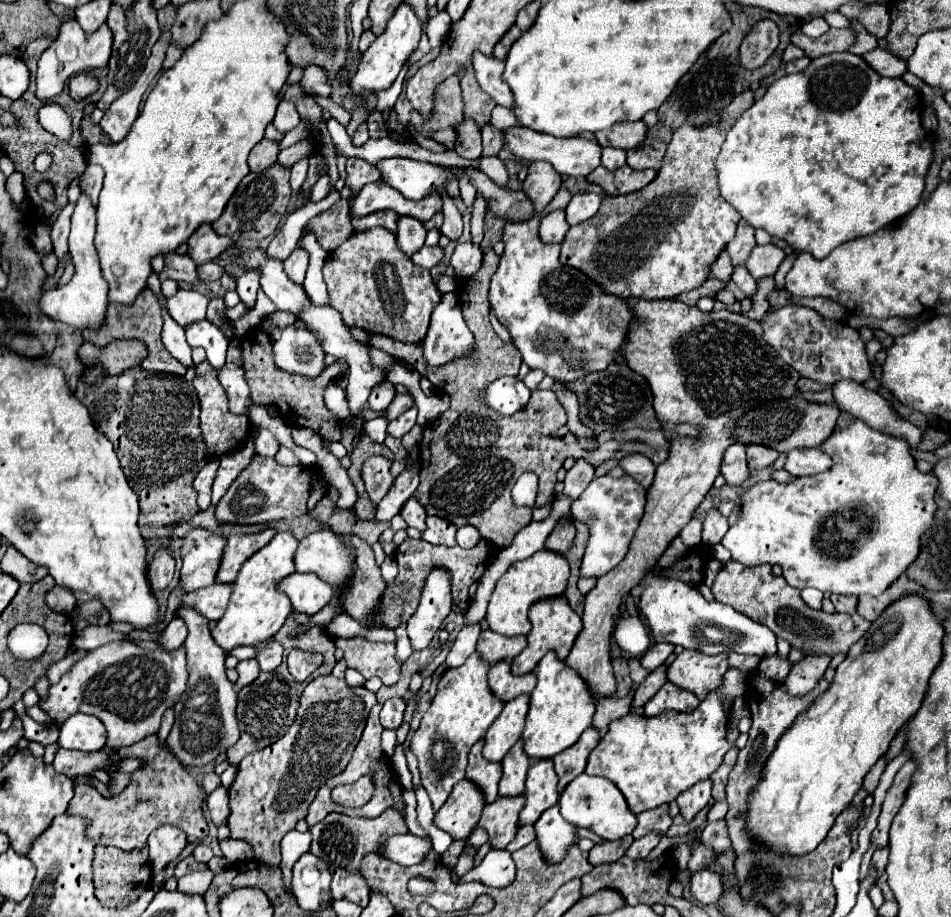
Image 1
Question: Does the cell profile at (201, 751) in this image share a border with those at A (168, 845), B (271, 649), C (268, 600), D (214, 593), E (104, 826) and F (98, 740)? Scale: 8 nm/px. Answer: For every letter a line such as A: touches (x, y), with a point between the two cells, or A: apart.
A: apart
B: apart
C: touches (218, 643)
D: touches (198, 610)
E: touches (176, 757)
F: apart

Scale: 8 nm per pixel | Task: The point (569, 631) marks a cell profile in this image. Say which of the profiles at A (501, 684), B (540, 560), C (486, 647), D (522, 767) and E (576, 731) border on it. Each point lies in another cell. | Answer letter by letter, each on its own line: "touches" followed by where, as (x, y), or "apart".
A: touches (516, 673)
B: touches (536, 601)
C: touches (522, 649)
D: apart
E: touches (545, 654)

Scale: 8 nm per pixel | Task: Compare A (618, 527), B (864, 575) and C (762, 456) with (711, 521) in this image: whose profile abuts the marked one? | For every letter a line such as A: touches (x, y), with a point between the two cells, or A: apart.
A: apart
B: touches (725, 534)
C: apart

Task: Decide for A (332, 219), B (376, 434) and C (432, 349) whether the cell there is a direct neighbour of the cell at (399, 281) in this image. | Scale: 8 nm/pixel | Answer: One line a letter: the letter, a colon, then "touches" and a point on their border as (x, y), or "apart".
A: touches (342, 243)
B: apart
C: touches (430, 318)

